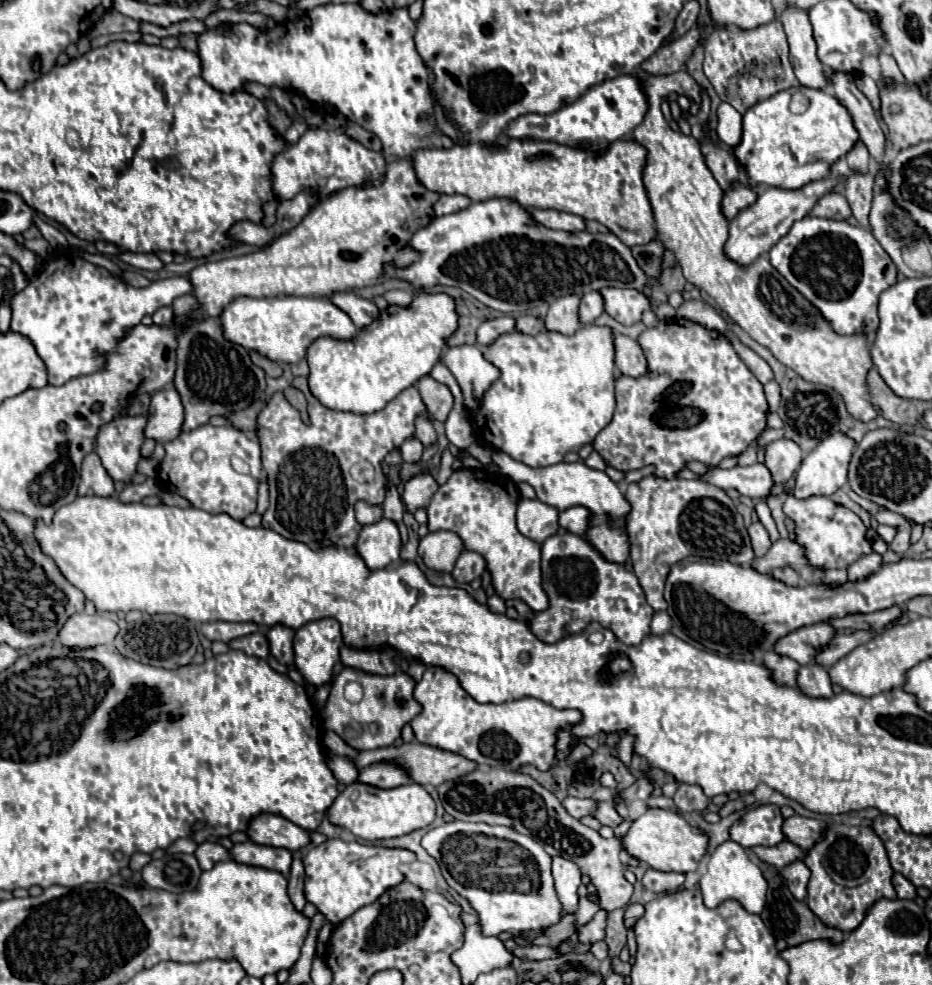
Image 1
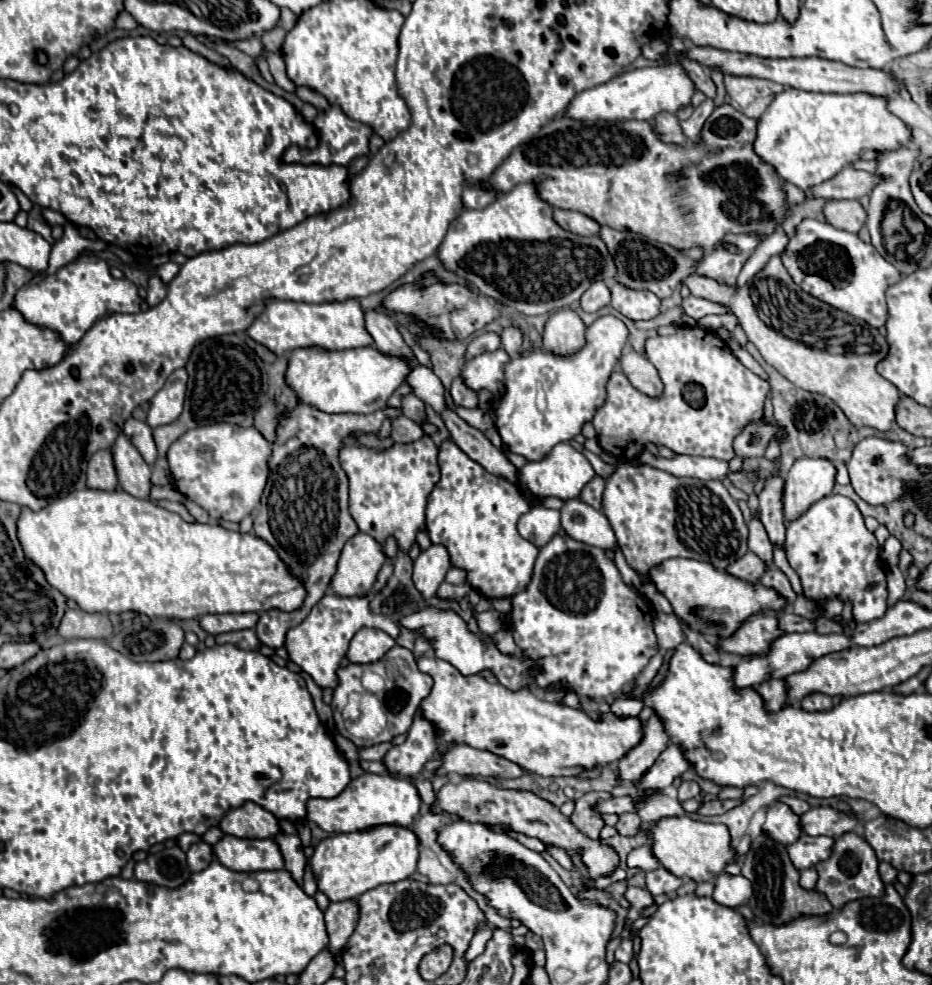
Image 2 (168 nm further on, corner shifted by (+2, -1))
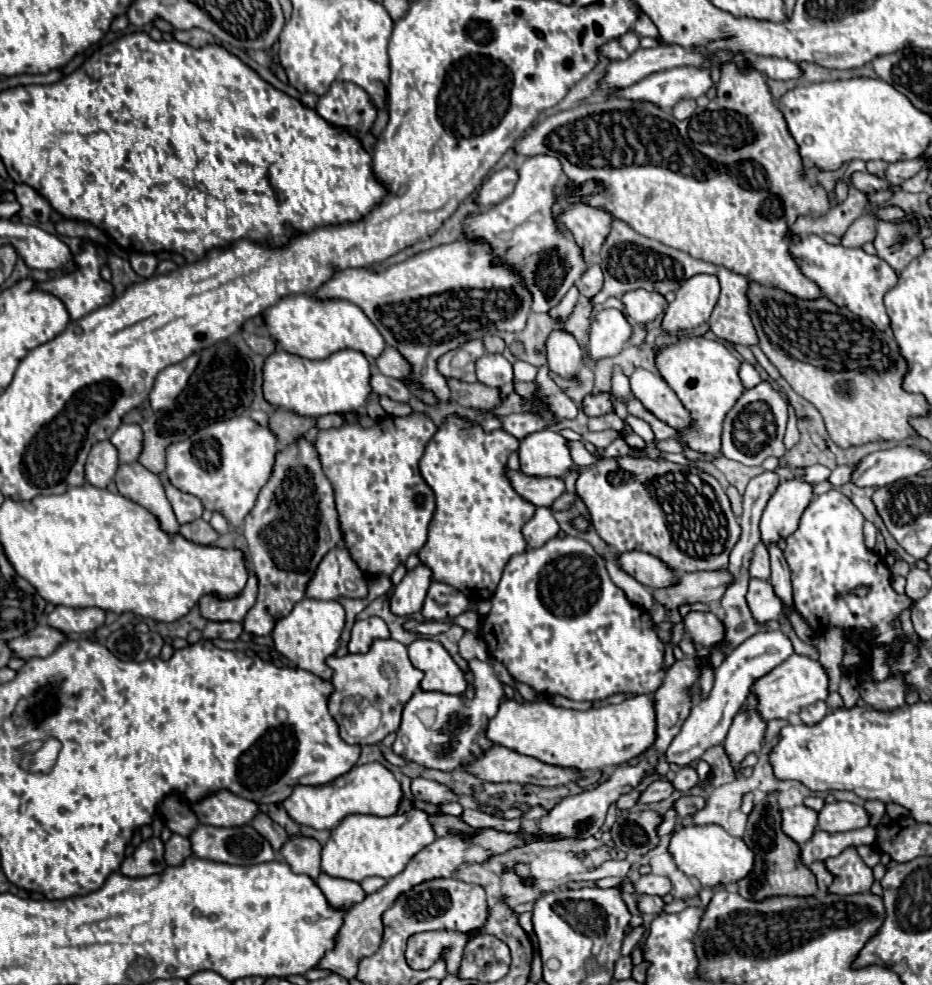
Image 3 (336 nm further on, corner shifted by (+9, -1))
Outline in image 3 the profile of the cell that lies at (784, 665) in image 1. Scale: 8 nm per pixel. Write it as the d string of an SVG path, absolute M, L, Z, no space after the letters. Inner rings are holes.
M750 695L738 715L734 717L734 723L726 735L724 751L734 767L734 773L740 773L740 763L748 753L758 753L762 747L762 737L766 731L766 723L758 717L756 711L756 697Z

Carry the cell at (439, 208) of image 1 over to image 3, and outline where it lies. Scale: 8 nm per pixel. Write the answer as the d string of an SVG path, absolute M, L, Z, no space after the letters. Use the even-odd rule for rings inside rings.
M504 167L504 169L496 171L488 181L482 183L482 187L478 191L478 201L484 207L502 203L506 197L512 195L516 181L518 181L518 171L514 167Z

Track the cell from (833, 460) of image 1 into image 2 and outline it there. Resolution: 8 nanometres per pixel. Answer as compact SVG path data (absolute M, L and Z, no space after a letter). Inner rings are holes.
M801 457L793 463L785 477L783 511L785 519L793 521L805 513L815 501L833 491L837 469L823 457Z

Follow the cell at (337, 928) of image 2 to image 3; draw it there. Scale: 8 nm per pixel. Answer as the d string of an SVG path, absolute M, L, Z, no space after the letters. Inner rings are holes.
M320 873L318 887L322 889L322 893L330 901L330 905L338 907L338 909L350 909L352 905L360 903L366 897L360 883L340 879L340 877L330 877L326 873Z

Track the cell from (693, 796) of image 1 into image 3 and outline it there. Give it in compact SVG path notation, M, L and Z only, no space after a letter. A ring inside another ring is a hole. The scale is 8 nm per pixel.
M682 767L676 775L674 775L674 779L672 779L672 783L674 783L674 787L678 789L678 791L688 791L688 789L692 789L694 785L698 785L698 773L696 773L696 769L694 767Z

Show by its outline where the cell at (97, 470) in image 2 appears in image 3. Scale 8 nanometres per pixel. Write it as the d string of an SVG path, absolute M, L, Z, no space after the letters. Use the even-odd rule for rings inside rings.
M100 441L92 447L86 461L86 481L94 487L106 489L118 471L118 449L110 441Z

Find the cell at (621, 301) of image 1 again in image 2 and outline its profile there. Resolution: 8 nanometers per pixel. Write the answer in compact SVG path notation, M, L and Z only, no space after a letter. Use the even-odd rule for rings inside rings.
M621 283L611 287L611 307L631 321L649 321L659 313L659 299L651 291L635 291Z

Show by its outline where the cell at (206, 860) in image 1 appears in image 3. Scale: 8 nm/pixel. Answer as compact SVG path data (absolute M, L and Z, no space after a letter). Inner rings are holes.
M172 835L166 843L166 863L168 865L180 865L186 857L192 855L192 849L190 849L190 841L182 835Z

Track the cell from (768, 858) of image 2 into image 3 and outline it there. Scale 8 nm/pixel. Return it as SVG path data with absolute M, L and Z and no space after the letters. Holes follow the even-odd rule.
M768 793L762 803L756 803L752 813L748 815L748 825L744 833L744 841L748 847L756 853L756 865L752 873L738 881L738 891L746 899L766 899L774 895L792 895L792 897L808 897L816 893L816 881L814 875L806 865L798 861L798 849L800 845L790 841L786 833L782 833L782 815L778 807L778 793Z

